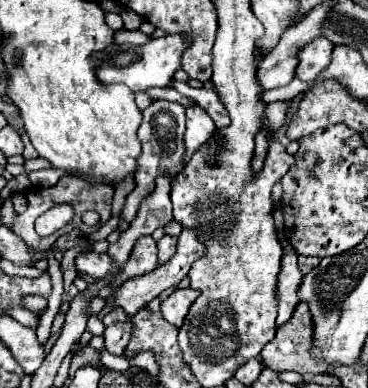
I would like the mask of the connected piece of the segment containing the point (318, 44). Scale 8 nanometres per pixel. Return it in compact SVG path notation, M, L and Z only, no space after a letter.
M318 36L310 44L300 48L296 76L304 82L314 80L318 76L318 72L322 72L322 68L326 68L326 64L330 64L332 48L334 48L334 44L330 44L330 40L326 40L324 36Z

